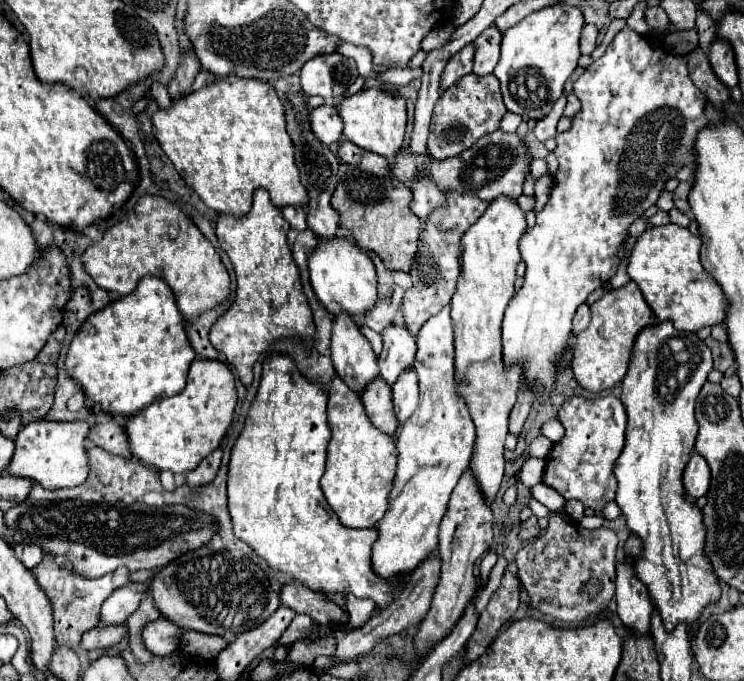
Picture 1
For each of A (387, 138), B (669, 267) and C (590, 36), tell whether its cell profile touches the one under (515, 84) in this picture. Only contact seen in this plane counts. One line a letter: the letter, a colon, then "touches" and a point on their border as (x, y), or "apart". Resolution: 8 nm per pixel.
A: apart
B: apart
C: touches (579, 39)

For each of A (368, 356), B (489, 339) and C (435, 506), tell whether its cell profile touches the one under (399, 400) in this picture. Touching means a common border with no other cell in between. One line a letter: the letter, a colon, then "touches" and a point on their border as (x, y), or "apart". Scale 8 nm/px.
A: apart
B: apart
C: touches (418, 395)

